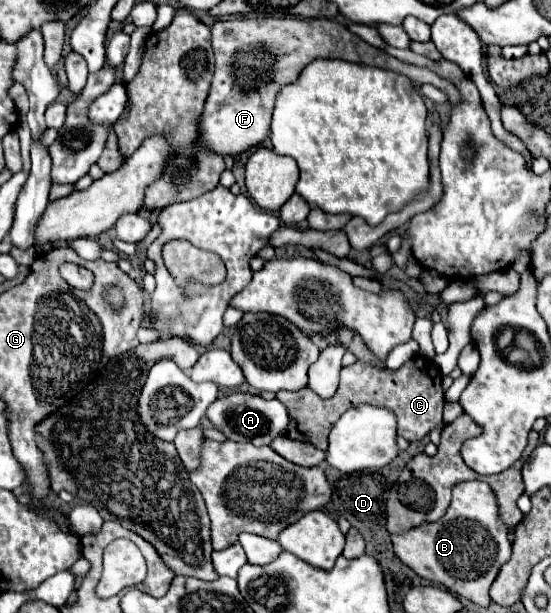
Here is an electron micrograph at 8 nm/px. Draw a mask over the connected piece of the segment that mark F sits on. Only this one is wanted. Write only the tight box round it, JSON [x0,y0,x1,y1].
[200,18,460,154]

